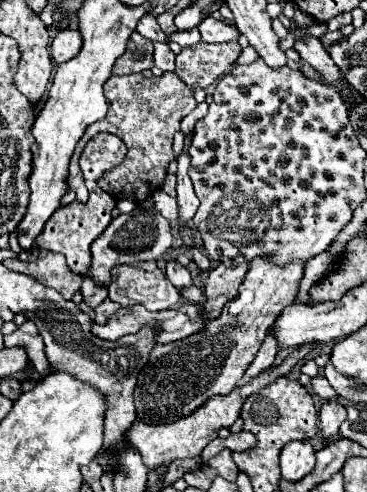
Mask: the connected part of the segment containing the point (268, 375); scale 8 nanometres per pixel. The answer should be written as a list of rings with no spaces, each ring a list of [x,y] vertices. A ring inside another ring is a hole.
[[[304,344],[300,350],[296,350],[294,354],[290,354],[290,356],[284,360],[282,366],[270,368],[270,370],[262,372],[258,378],[254,378],[254,380],[252,380],[250,384],[246,384],[244,388],[234,388],[232,394],[228,394],[228,396],[210,398],[202,408],[196,410],[196,414],[192,412],[188,418],[180,418],[178,422],[172,422],[172,424],[166,424],[166,426],[144,424],[144,422],[140,422],[140,420],[134,422],[134,424],[130,426],[130,430],[126,430],[126,444],[140,452],[144,466],[150,468],[150,470],[156,470],[158,466],[164,466],[164,468],[166,468],[166,466],[170,466],[174,460],[180,460],[180,458],[194,458],[194,456],[198,456],[198,454],[202,452],[202,448],[204,448],[210,440],[218,438],[218,430],[220,430],[220,428],[228,428],[228,426],[232,426],[232,424],[236,422],[236,418],[240,416],[242,404],[244,404],[244,400],[246,400],[250,394],[254,394],[254,392],[258,392],[260,388],[268,386],[268,382],[274,382],[276,378],[286,376],[286,374],[288,374],[308,352],[312,352],[314,348],[316,348],[316,344]]]

